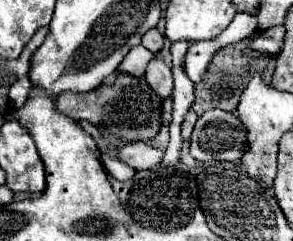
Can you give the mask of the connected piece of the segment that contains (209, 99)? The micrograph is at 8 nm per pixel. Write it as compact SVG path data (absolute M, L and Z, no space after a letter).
M258 31L252 33L250 37L242 39L242 43L228 45L228 47L224 47L222 51L218 51L214 55L214 59L212 59L212 63L208 67L206 77L200 83L194 85L194 89L196 89L196 101L192 105L192 111L196 115L202 115L206 109L214 109L214 107L224 109L224 111L234 111L238 107L240 95L242 95L242 91L246 89L246 85L250 81L250 59L264 57L262 51L256 51L256 49L250 47L250 39L254 39L256 35L258 35Z

